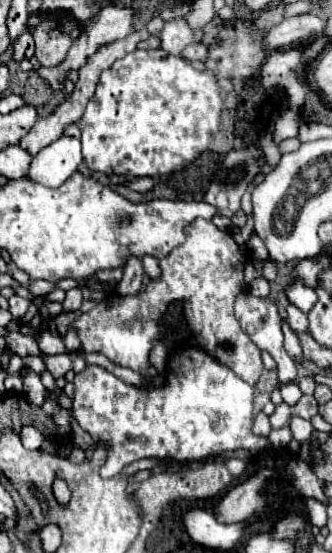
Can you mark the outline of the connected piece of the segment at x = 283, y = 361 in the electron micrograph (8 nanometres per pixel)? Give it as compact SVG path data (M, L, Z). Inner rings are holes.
M242 292L236 298L236 318L242 330L246 328L252 342L276 360L280 384L296 380L296 364L284 350L282 314L278 306L270 298L256 298Z

